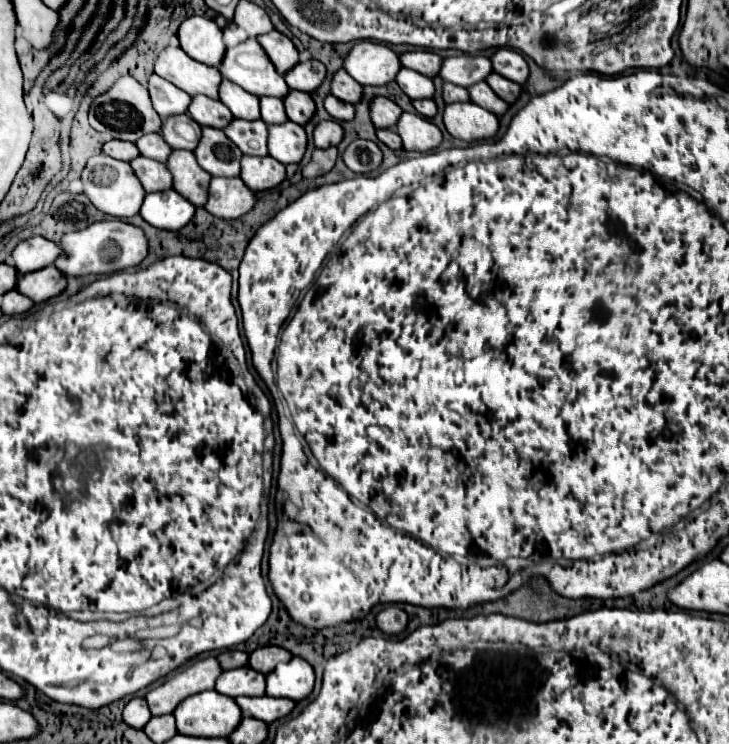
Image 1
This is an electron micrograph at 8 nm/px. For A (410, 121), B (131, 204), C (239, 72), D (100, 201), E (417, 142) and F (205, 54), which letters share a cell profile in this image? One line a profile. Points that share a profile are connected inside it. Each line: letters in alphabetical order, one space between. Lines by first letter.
A E
B D
C
F

